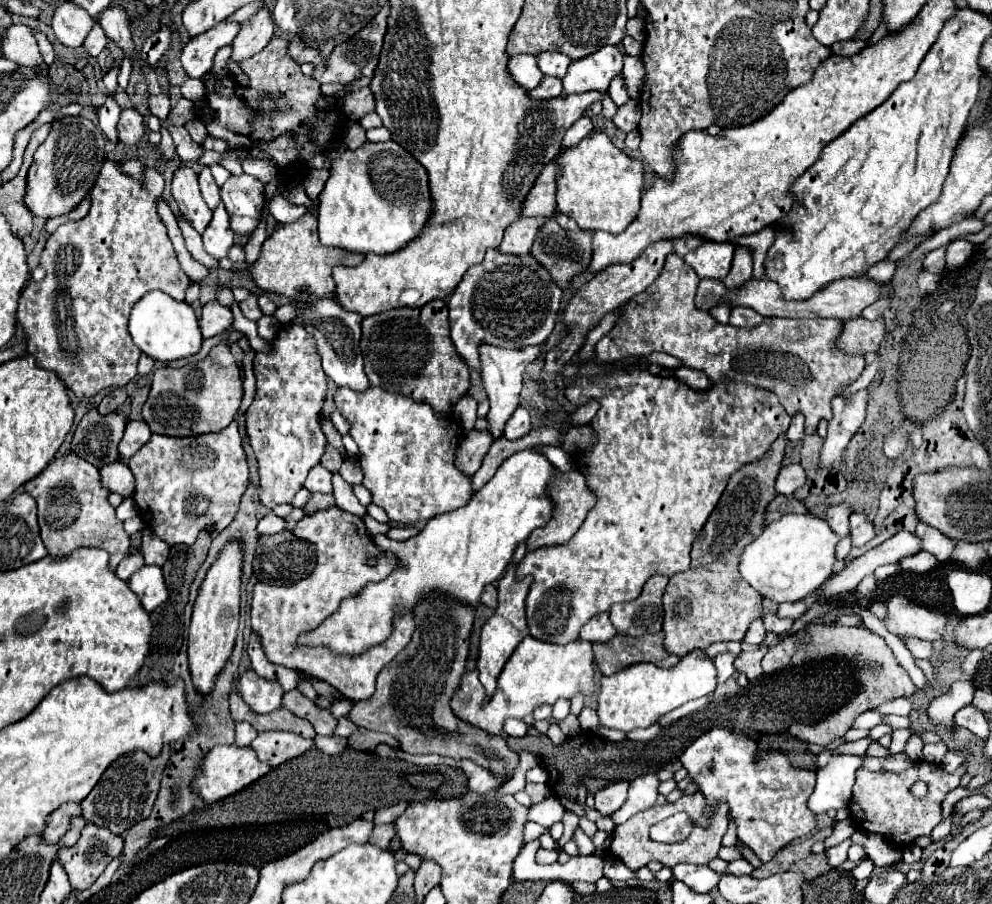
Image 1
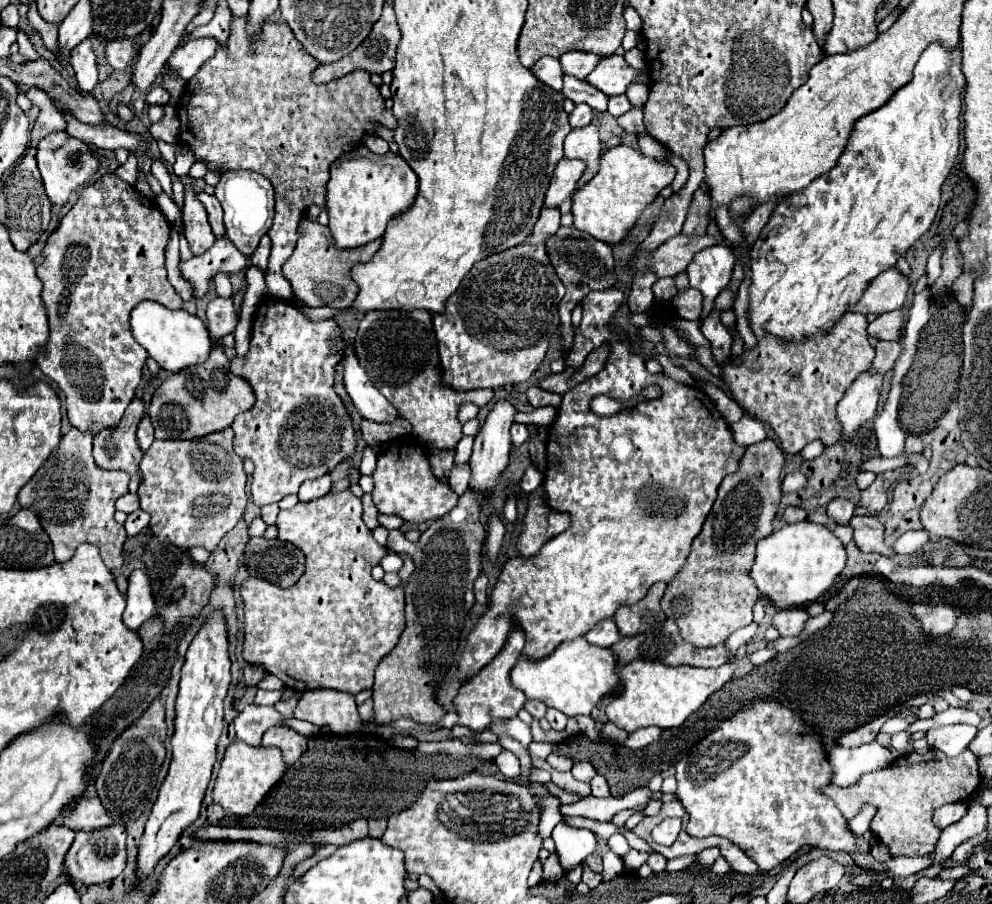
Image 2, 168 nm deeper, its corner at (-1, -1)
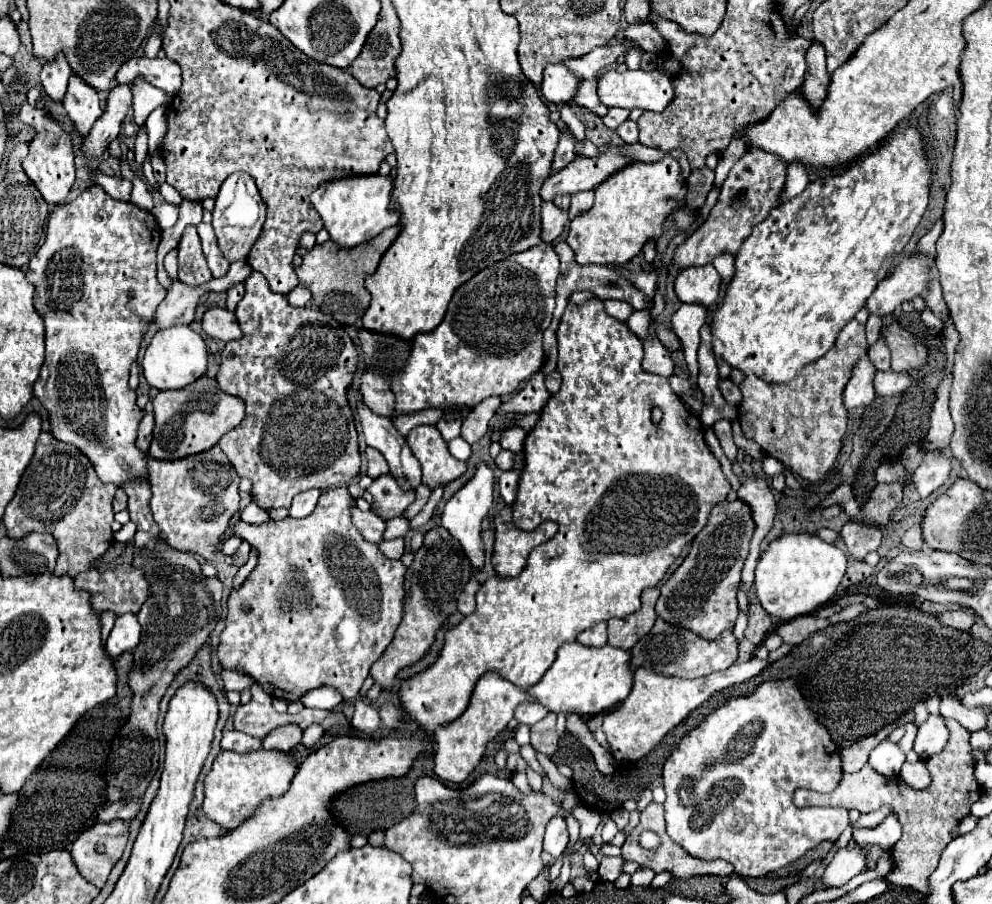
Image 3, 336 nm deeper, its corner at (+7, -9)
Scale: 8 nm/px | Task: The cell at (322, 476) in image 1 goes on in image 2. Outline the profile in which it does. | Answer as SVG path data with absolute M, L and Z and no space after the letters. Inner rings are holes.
M327 473L327 475L321 475L319 479L301 483L299 499L301 499L301 501L313 501L313 499L317 499L317 497L323 497L323 495L329 493L329 487L331 487L331 477L329 477L329 473Z

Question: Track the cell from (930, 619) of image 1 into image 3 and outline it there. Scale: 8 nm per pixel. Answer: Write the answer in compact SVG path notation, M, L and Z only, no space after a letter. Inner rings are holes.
M955 609L955 611L945 611L939 615L941 623L953 627L953 629L961 629L961 631L969 631L975 623L973 611L971 609Z

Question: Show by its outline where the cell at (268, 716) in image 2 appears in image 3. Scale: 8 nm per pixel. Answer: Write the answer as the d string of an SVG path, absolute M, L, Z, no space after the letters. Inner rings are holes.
M227 729L223 731L223 739L221 739L221 749L223 751L235 751L235 753L249 753L261 747L259 739L253 739L245 733L239 733L235 729Z

